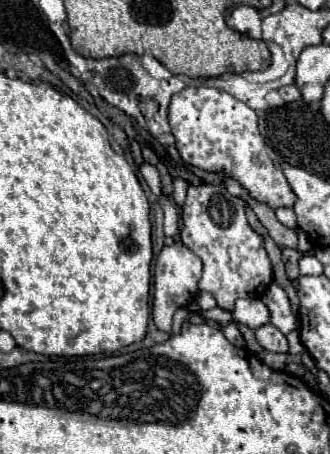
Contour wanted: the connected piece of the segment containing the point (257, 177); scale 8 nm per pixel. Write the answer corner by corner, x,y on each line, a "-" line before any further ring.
186,87
172,97
168,107
168,123
176,139
176,149
186,163
196,165
208,173
222,173
224,177
236,179
250,193
252,199
258,199
260,203
266,203
270,207
292,207
296,203
296,193
292,191
282,173
282,163
278,155
266,145
264,137
258,131
256,111
250,109
246,103
238,101
236,97
220,89

